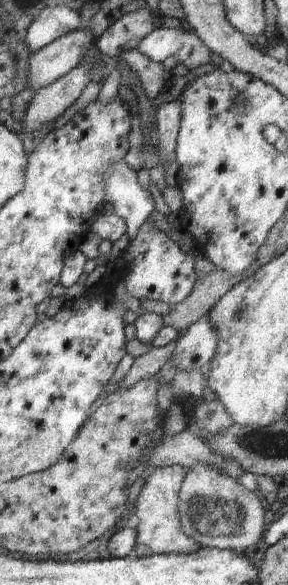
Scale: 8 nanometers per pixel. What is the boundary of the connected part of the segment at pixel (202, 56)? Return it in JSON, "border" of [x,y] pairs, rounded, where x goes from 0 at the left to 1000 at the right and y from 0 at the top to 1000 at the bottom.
{"border":[[[542,48],[476,84],[521,103],[556,108],[583,97],[611,99],[653,121],[726,108],[733,92],[677,55],[608,48]]]}

